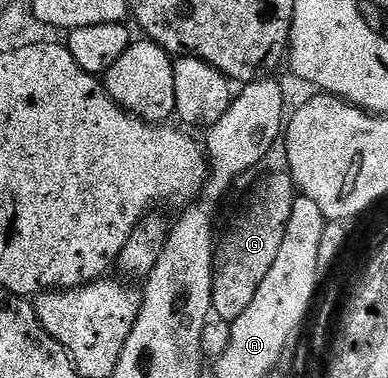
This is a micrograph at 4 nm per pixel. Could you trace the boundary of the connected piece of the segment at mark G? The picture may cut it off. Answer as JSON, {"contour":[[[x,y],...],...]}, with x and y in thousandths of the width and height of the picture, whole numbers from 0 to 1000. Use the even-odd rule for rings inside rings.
{"contour":[[[691,460],[652,503],[619,577],[595,598],[575,640],[564,643],[554,680],[549,794],[544,817],[557,841],[590,857],[613,844],[649,804],[670,751],[691,730],[732,640],[753,540],[763,521],[755,471],[735,460]]]}

